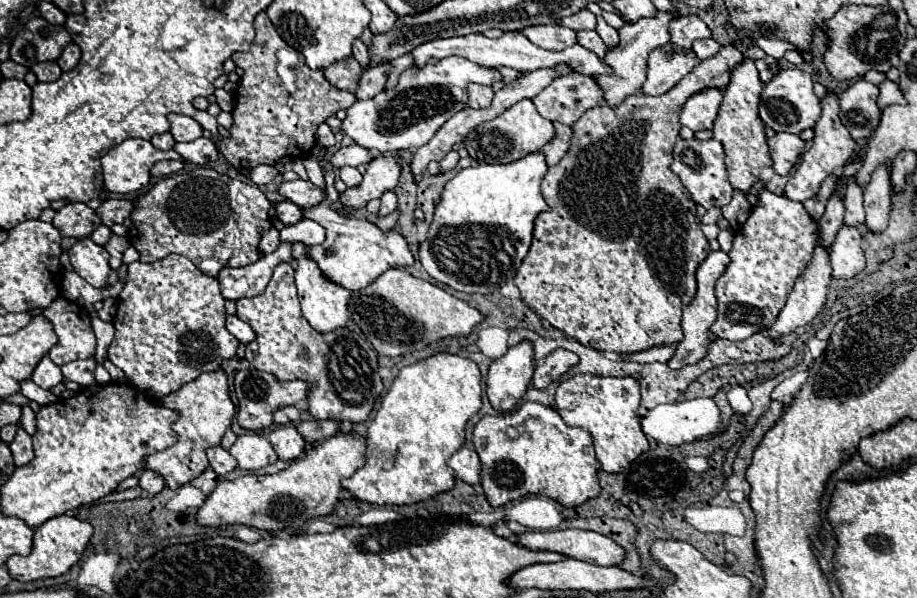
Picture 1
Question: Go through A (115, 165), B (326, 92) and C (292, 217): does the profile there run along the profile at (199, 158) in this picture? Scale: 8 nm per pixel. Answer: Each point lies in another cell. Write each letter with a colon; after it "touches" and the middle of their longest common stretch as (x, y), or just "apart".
A: touches (178, 153)
B: touches (217, 148)
C: apart

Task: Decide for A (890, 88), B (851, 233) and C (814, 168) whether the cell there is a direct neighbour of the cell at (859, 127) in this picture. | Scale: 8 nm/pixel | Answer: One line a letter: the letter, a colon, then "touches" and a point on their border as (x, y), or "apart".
A: touches (877, 98)
B: apart
C: touches (844, 124)

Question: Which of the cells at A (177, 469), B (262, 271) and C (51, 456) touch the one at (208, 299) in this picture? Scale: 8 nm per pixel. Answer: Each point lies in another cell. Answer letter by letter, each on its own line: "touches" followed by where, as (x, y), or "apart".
A: touches (188, 382)
B: touches (220, 289)
C: touches (142, 388)

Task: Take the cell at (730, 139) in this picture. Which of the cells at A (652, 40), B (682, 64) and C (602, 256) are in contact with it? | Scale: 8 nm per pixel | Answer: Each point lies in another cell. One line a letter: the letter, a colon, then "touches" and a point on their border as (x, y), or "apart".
A: apart
B: apart
C: touches (730, 71)

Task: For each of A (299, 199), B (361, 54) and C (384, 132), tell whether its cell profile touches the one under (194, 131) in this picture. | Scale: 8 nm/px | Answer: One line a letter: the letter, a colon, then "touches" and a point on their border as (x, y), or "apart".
A: apart
B: apart
C: apart

